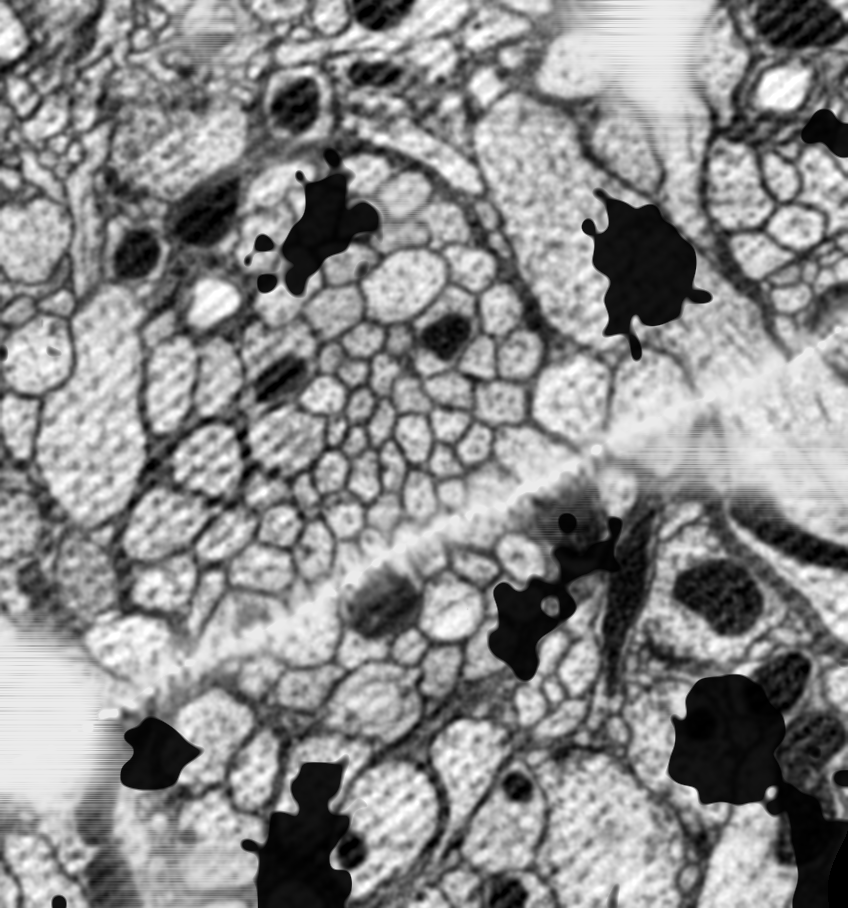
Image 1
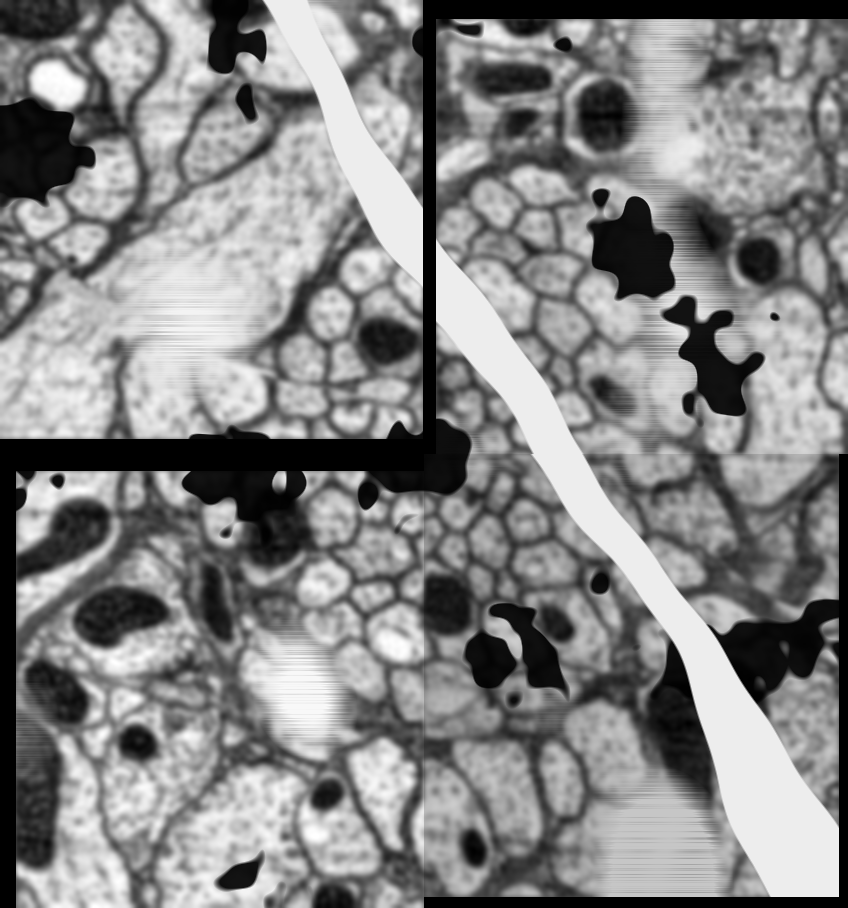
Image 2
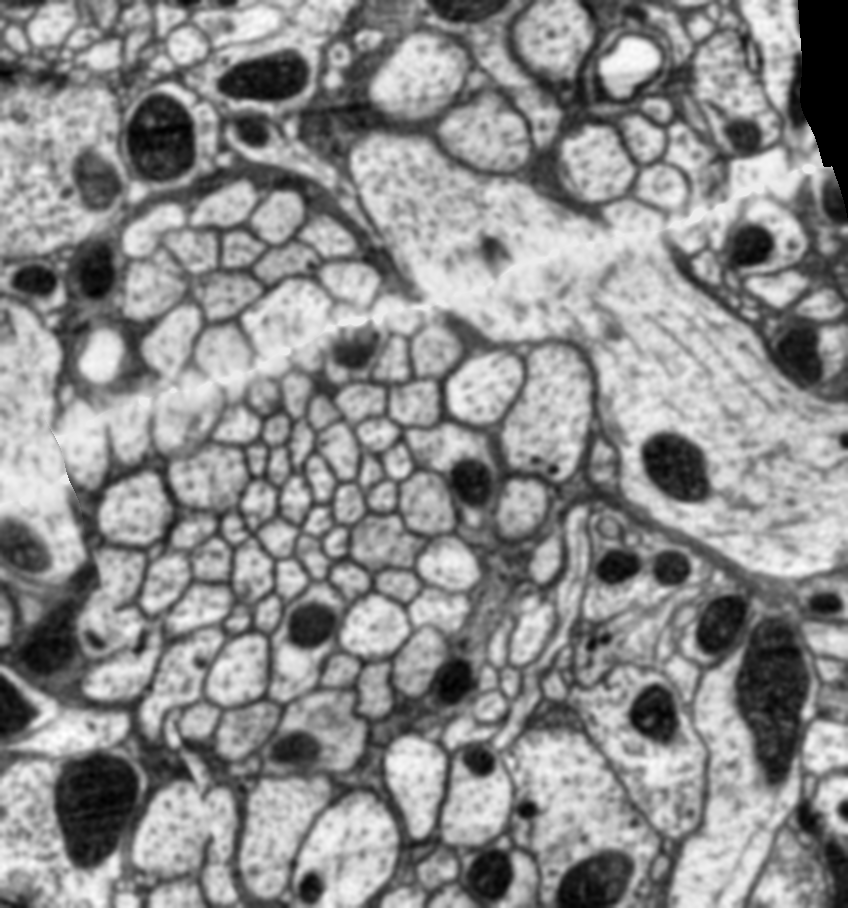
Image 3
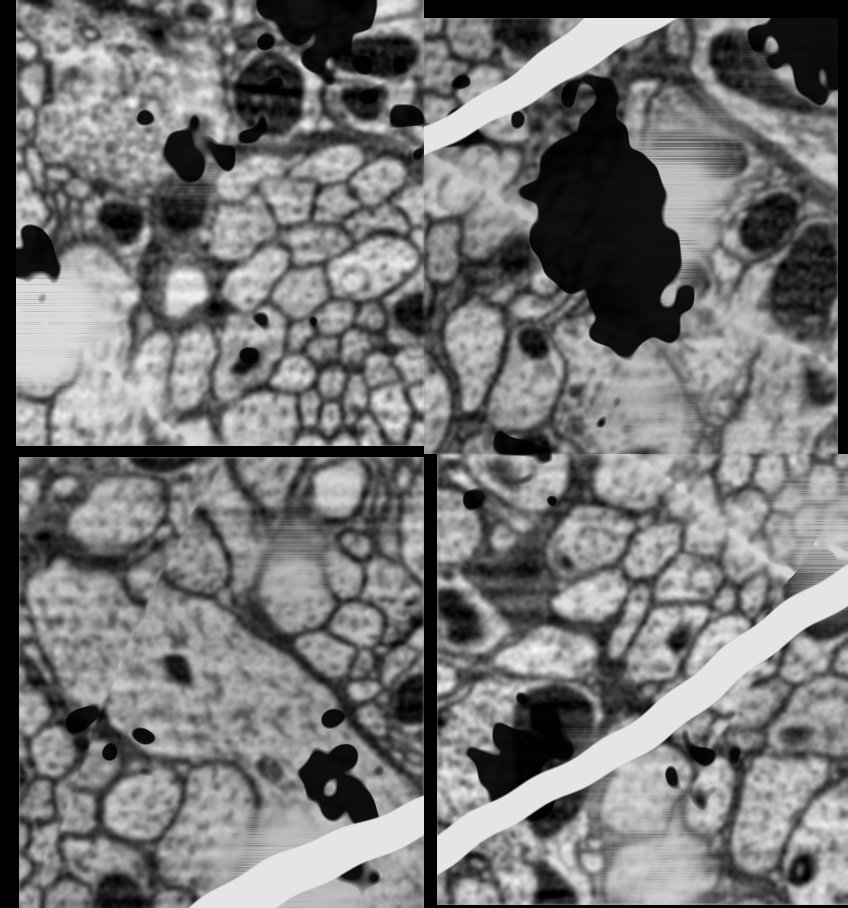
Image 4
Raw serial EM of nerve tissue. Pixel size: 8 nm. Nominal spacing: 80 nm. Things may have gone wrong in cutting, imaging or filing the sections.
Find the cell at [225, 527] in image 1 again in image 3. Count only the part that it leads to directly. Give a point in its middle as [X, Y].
[169, 577]

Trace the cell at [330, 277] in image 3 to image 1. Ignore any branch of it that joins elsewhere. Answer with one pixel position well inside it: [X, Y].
[474, 268]

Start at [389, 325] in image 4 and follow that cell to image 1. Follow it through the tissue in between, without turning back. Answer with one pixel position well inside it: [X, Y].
[443, 333]

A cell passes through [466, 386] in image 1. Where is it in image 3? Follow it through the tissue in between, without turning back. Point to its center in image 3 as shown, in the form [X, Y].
[359, 401]

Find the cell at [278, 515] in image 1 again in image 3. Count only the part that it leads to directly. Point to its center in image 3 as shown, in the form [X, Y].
[213, 561]

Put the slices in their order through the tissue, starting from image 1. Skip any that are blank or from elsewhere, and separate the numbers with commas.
1, 2, 4, 3

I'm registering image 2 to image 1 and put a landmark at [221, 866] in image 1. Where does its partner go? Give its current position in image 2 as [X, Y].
[588, 868]

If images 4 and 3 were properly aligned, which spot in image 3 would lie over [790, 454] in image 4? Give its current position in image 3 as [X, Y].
[314, 474]

